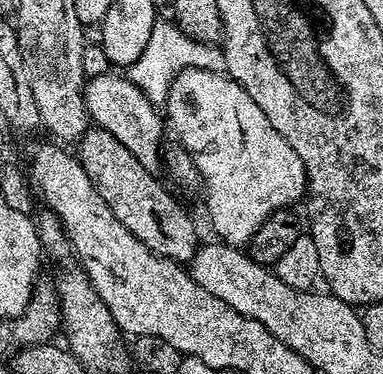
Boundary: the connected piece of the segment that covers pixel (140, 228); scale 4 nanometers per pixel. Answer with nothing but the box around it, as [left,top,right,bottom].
[77,128,196,260]

